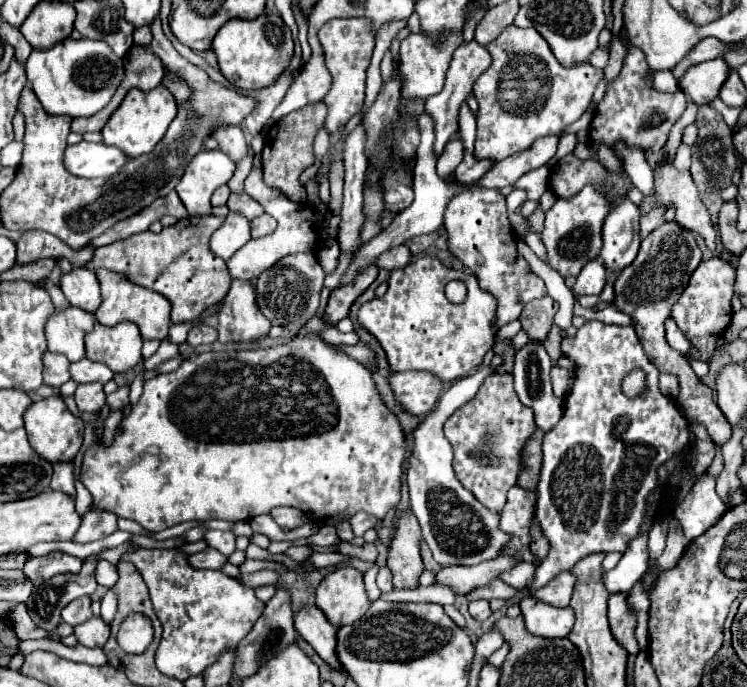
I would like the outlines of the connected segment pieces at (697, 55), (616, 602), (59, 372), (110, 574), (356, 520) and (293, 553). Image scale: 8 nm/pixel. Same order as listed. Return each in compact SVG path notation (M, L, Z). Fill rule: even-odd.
M706 38L704 42L700 42L700 46L696 46L696 50L692 50L692 54L690 54L686 60L682 60L682 62L672 70L672 72L674 72L674 78L680 80L680 76L682 76L690 66L700 64L700 62L710 60L710 58L718 58L718 56L722 56L722 52L728 52L728 50L730 50L730 44L724 44L724 42L716 40L716 38Z
M616 592L610 594L608 598L608 620L610 620L610 628L612 634L618 642L622 642L622 646L626 646L626 650L630 654L638 654L638 642L634 638L634 630L636 630L636 614L634 610L628 606L628 594Z
M46 350L42 362L44 362L44 384L58 388L70 380L70 374L68 374L70 362L68 362L68 358L64 358L64 354Z
M102 560L100 564L97 564L95 578L99 585L112 588L119 578L117 566Z
M364 512L354 514L354 516L352 516L352 520L350 520L352 530L354 530L354 534L356 534L356 536L362 536L366 530L376 528L378 523L379 520L376 518L376 516L370 516L370 514L364 514Z
M290 546L284 554L286 554L288 558L292 558L294 562L304 562L304 560L312 554L312 550L310 550L308 546Z

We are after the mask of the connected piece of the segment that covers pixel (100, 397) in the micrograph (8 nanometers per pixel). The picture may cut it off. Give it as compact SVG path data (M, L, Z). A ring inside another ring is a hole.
M80 384L76 388L74 400L80 412L100 412L100 408L106 404L102 384Z

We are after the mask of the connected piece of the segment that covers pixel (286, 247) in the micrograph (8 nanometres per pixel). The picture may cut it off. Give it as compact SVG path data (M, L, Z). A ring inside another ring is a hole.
M254 156L254 168L250 172L250 176L244 182L244 190L248 196L252 196L254 200L258 200L264 211L268 212L276 222L276 230L260 240L250 240L248 244L244 244L230 260L228 260L228 270L232 278L244 278L244 280L252 280L254 276L262 274L264 270L268 270L272 264L278 262L278 258L284 258L288 254L298 254L298 252L310 252L316 250L318 246L318 232L314 228L316 222L315 209L296 204L288 200L277 188L270 188L262 182L262 166L260 166L260 156Z

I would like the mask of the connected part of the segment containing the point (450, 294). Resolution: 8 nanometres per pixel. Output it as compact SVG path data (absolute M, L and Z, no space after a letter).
M450 282L450 284L446 286L446 298L448 298L452 304L464 302L464 298L466 298L466 284L464 284L464 282Z

